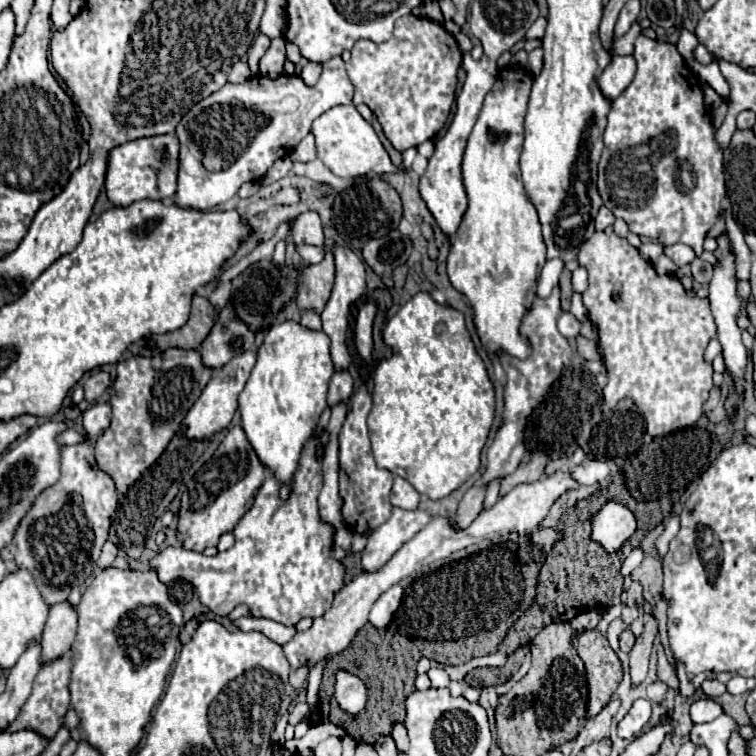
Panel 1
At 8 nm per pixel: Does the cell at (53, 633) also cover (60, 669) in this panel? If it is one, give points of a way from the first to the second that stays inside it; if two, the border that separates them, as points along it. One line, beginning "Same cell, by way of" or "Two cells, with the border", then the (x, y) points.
Two cells, with the border (41, 665), (45, 665), (46, 663), (56, 661), (56, 659), (60, 659), (60, 657), (63, 657), (64, 655), (70, 653)

